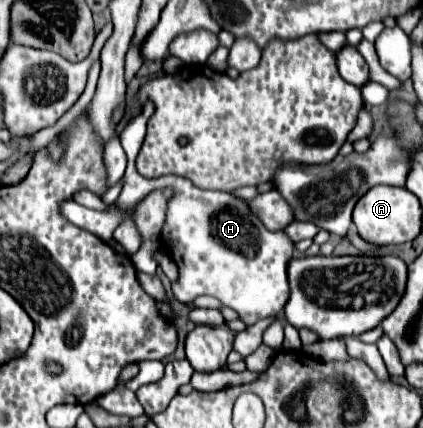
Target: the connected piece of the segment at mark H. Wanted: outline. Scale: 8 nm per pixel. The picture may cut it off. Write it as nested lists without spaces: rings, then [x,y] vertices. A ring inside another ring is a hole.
[[[138,114],[122,132],[122,148],[128,156],[128,166],[118,204],[122,208],[132,208],[156,188],[174,188],[174,198],[168,204],[168,216],[162,230],[162,242],[170,246],[172,260],[180,270],[180,280],[172,284],[176,300],[190,304],[196,296],[214,296],[224,306],[232,308],[246,326],[278,314],[290,296],[286,276],[290,256],[294,256],[294,244],[290,238],[282,230],[266,230],[248,204],[230,192],[202,190],[188,178],[174,174],[160,178],[140,176],[136,170],[136,156],[144,142],[146,120],[148,118]]]

